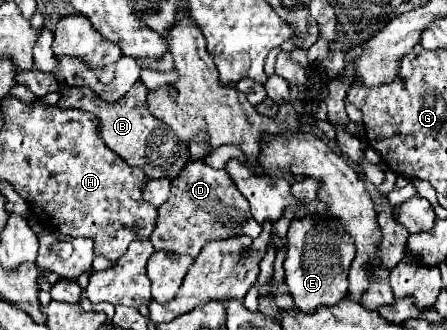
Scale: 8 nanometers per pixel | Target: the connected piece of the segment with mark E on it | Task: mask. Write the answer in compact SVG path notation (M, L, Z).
M328 215L294 217L288 235L288 255L284 261L286 283L298 311L314 313L322 305L334 305L348 293L348 269L354 259L354 241Z

